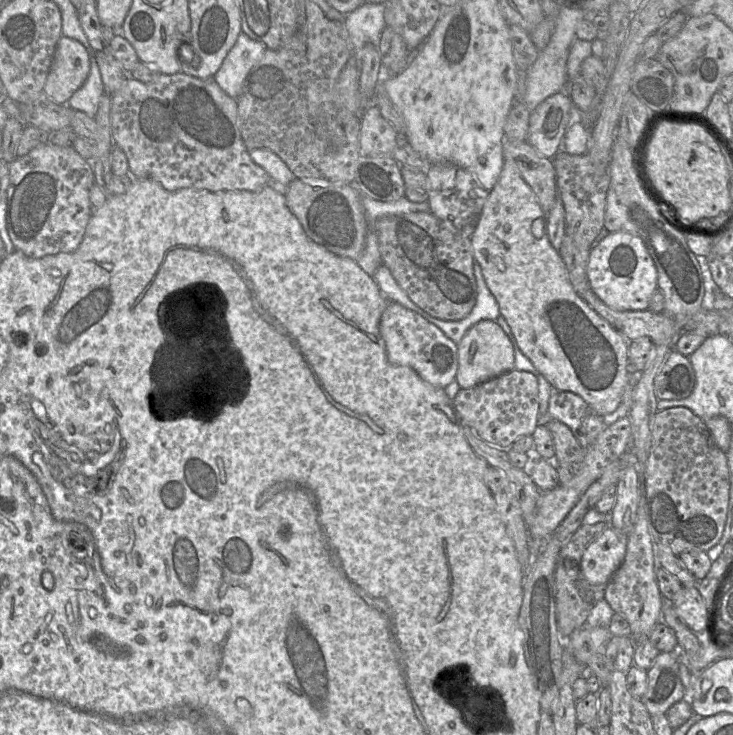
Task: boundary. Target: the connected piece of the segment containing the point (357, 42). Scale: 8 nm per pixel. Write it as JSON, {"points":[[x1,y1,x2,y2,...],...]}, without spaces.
{"points":[[364,3,348,15,344,25,349,33,355,52,361,51,367,43,378,47,385,27,385,3]]}

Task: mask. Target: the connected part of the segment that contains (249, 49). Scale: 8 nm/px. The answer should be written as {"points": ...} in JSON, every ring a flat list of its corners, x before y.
{"points":[[241,32,221,67,213,76,220,88,230,97,236,98,250,70,263,57,264,43,253,40]]}

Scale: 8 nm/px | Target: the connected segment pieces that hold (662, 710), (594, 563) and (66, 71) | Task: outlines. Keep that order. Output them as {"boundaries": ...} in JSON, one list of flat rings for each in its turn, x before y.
{"boundaries":[[[660,652,647,670,647,690,641,700,650,715,666,714,673,704,683,699,685,688,680,679,679,664,675,652]],[[610,525,587,546,580,568,591,584,606,586,625,558,628,535]],[[61,36,49,70,43,94,58,104,67,104,83,85,90,71,89,55,77,40]]]}

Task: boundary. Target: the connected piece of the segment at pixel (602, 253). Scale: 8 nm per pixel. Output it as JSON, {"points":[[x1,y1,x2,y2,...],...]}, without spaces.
{"points":[[625,231,609,233,591,249,587,276,593,293,608,307,620,312,649,310,658,288,657,268,642,239]]}

